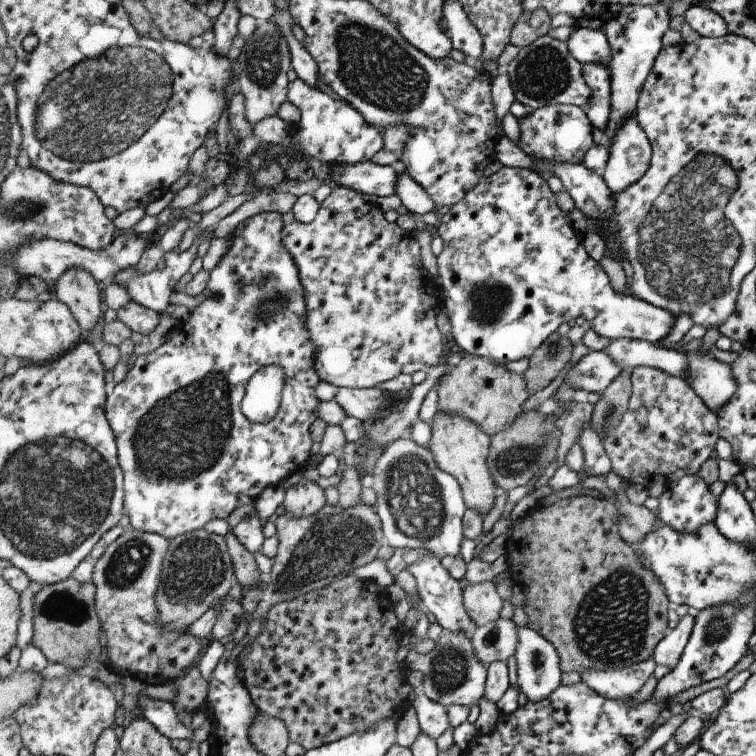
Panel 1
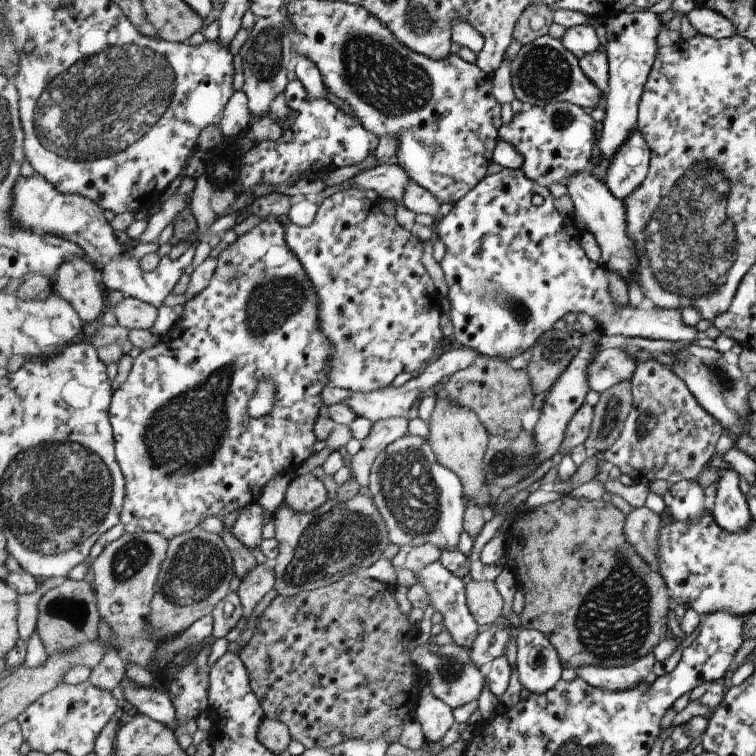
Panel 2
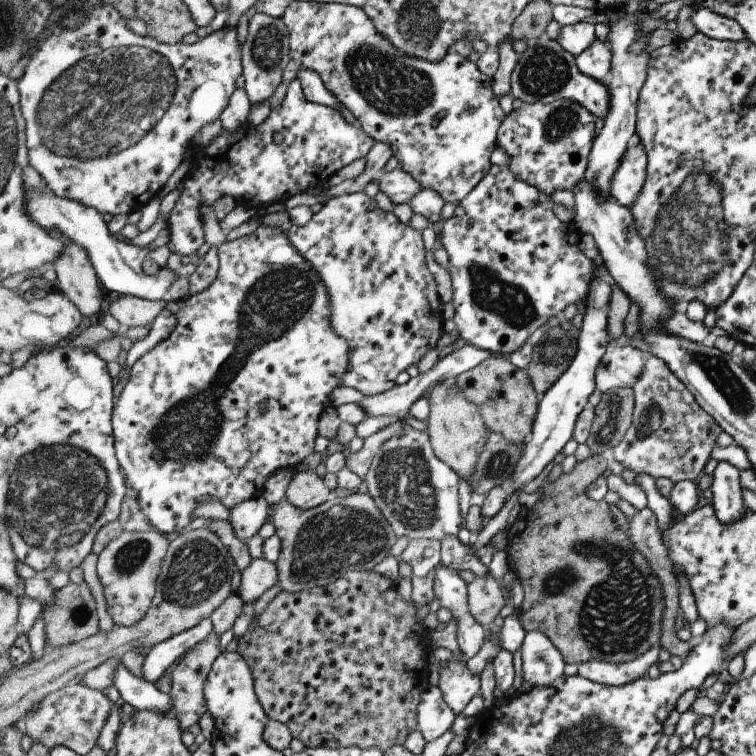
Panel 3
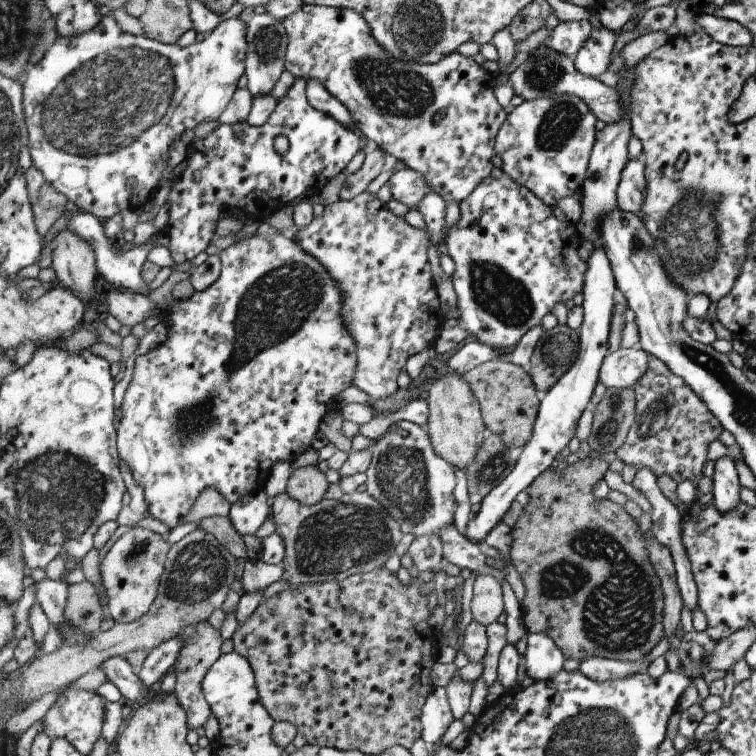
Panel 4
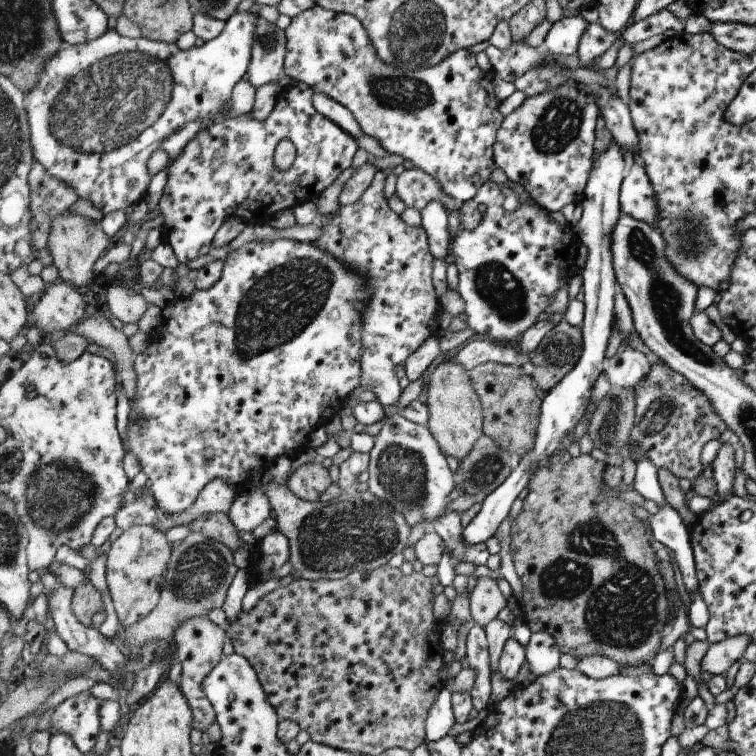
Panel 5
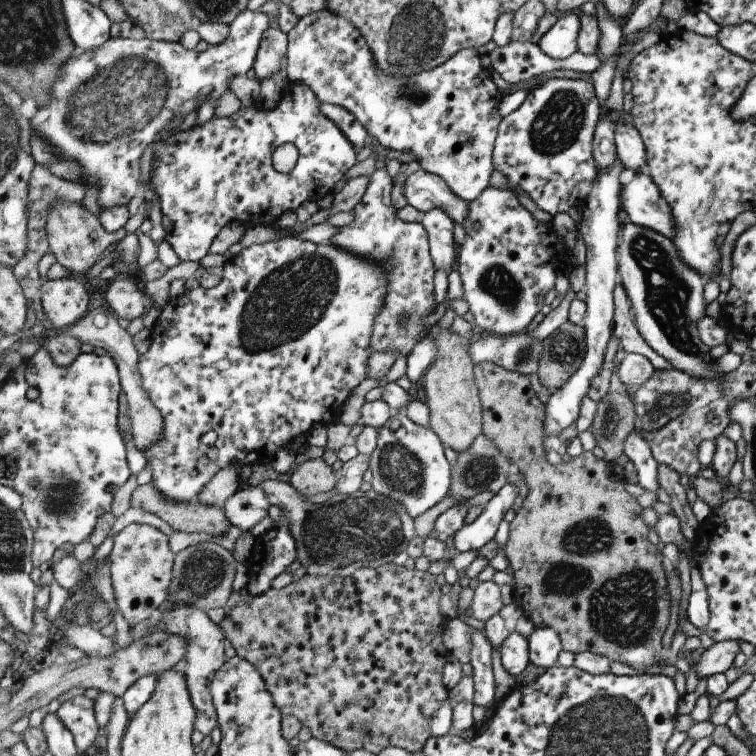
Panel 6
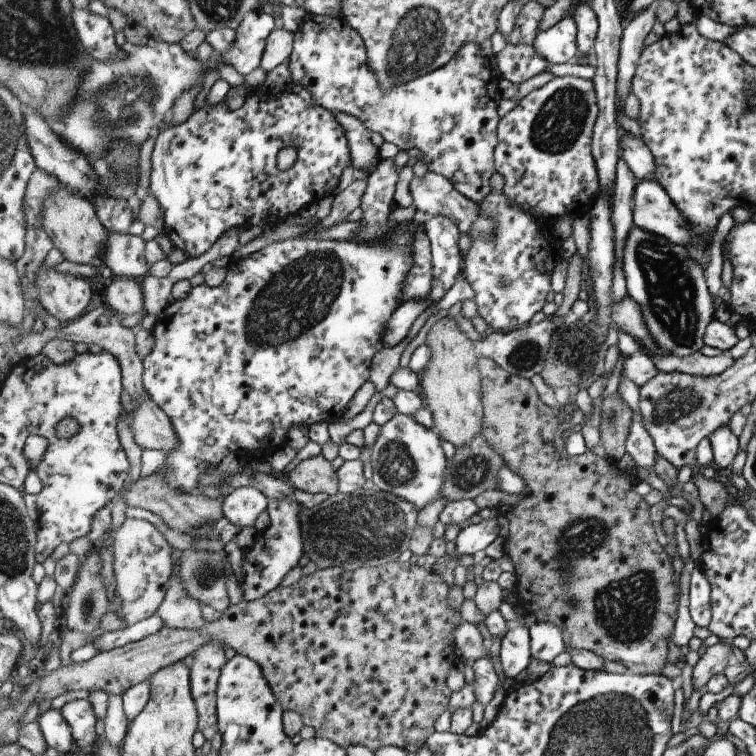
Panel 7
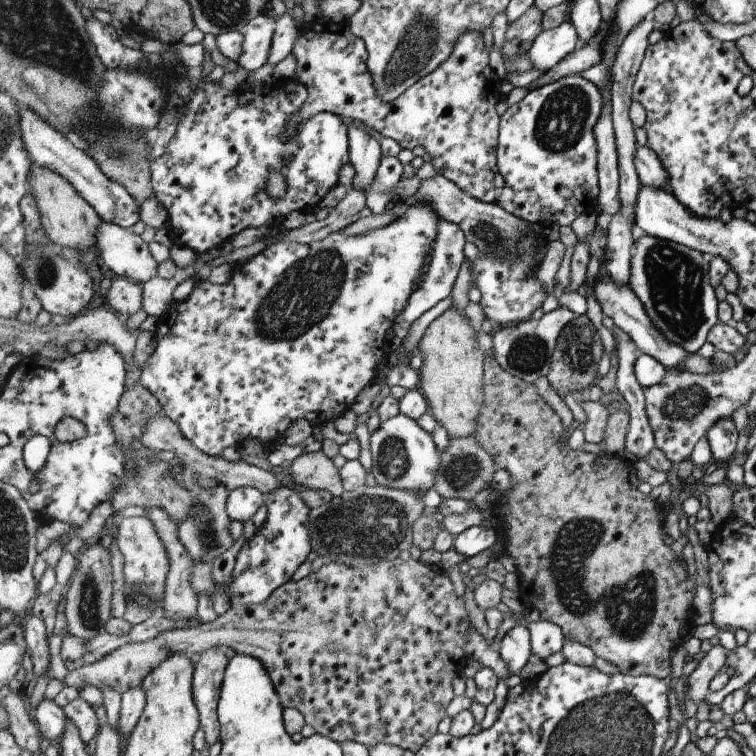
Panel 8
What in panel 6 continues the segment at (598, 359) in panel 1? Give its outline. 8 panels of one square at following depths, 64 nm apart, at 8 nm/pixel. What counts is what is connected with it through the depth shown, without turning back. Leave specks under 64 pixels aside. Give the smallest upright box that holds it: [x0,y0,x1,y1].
[616,353,655,392]

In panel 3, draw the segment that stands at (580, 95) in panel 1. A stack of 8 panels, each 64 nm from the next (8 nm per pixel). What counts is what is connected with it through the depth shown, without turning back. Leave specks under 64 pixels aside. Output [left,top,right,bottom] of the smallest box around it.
[512,34,611,118]

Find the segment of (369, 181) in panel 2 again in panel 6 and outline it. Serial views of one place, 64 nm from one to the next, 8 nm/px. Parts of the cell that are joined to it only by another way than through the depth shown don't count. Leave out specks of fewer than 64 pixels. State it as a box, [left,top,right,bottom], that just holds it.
[404,169,469,224]

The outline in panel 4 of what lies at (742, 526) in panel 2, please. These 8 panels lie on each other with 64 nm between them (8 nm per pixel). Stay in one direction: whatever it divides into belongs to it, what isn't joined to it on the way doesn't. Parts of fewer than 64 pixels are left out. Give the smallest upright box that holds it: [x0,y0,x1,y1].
[712,455,739,514]

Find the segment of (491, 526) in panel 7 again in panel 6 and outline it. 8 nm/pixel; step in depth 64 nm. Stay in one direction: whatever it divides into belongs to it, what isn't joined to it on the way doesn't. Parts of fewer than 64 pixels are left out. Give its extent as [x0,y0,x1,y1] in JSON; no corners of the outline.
[454,481,519,552]

